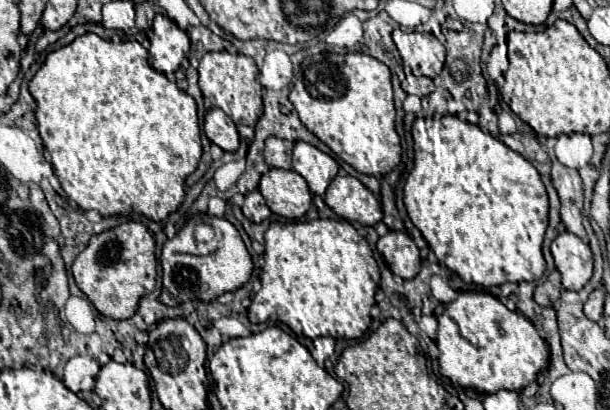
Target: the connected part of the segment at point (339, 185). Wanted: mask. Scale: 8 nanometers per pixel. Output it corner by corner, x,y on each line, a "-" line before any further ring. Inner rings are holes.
337,176
327,192
325,204
347,222
359,222
363,226
375,226
381,222
383,212
375,194
353,176

